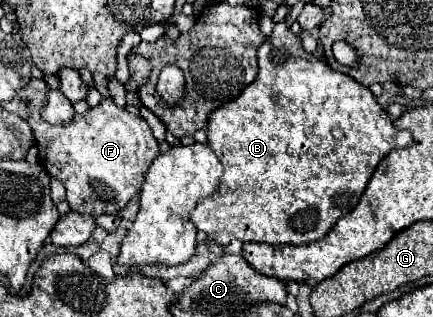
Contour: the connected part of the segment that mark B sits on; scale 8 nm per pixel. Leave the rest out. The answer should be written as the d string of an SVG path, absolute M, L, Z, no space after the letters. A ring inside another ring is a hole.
M284 21L276 23L272 35L258 47L258 75L256 75L256 79L236 99L228 101L224 107L218 107L216 111L212 111L212 115L208 117L206 133L208 133L208 145L212 147L212 151L216 153L216 157L220 159L220 163L224 167L224 175L220 177L220 187L210 197L200 199L200 203L190 211L190 221L194 223L194 227L198 231L204 231L208 235L208 239L212 239L218 245L228 245L232 237L236 237L240 241L256 241L256 243L270 243L270 245L306 245L306 243L322 239L340 217L348 215L356 207L356 203L358 203L360 195L364 193L376 165L392 149L408 147L412 143L412 135L408 131L398 131L394 127L392 119L376 103L376 99L368 87L360 85L358 81L354 81L352 77L348 77L340 71L332 71L324 61L320 61L312 53L304 51L300 37L296 37L292 33L292 29L288 29L284 25Z

